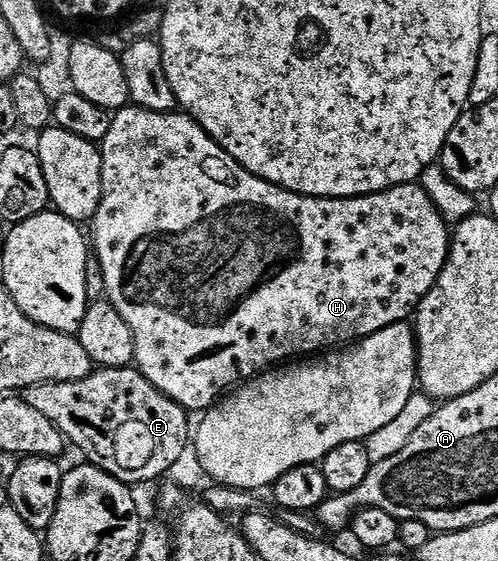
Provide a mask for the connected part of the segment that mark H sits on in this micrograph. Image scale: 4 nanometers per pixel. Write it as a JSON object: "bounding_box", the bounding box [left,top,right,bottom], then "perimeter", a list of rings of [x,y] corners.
{"bounding_box":[90,104,450,412],"perimeter":[[[135,104],[115,111],[112,114],[110,132],[106,132],[104,141],[99,143],[104,195],[96,217],[90,222],[94,258],[95,261],[96,258],[100,261],[100,274],[104,277],[104,290],[108,293],[105,294],[107,301],[126,320],[134,336],[135,365],[163,394],[173,398],[185,410],[203,412],[229,388],[251,380],[277,364],[284,364],[301,356],[316,356],[321,352],[355,343],[359,339],[369,338],[374,332],[395,322],[403,322],[420,299],[430,292],[433,284],[432,270],[436,270],[436,266],[428,266],[428,254],[432,254],[436,262],[440,262],[440,254],[448,254],[448,249],[444,247],[444,238],[450,234],[450,226],[447,221],[440,226],[445,219],[443,215],[436,218],[438,214],[432,214],[437,206],[435,203],[428,206],[431,197],[429,195],[424,198],[427,191],[420,184],[395,186],[377,194],[363,194],[360,198],[307,198],[305,194],[283,190],[280,186],[254,176],[247,168],[223,153],[211,154],[204,147],[204,142],[206,143],[204,131],[189,114],[159,114],[153,110],[142,110]]]}

